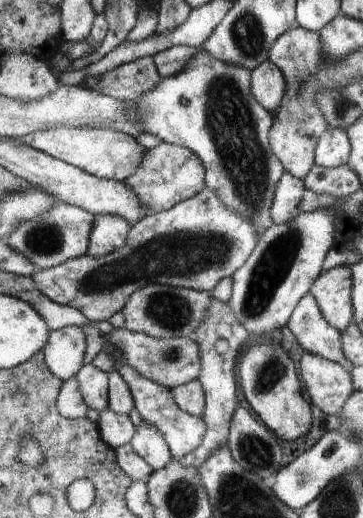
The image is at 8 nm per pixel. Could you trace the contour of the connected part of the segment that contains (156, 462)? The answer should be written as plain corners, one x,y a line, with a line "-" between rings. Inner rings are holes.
144,423
141,424
141,428
136,429
131,445
135,452
144,458
155,471
164,469
175,459
161,430
157,430
151,424

